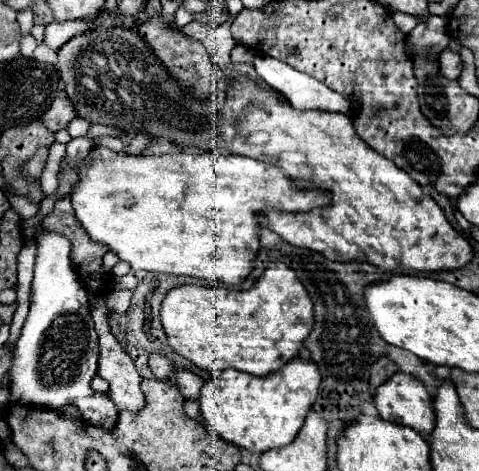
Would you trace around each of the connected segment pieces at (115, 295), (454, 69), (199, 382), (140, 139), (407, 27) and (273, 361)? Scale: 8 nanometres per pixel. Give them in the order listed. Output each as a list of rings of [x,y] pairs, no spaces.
[[[116,290],[116,292],[110,292],[108,298],[106,298],[108,312],[124,314],[128,310],[128,306],[130,306],[130,296],[132,296],[132,290]]]
[[[444,50],[440,54],[440,72],[444,72],[444,78],[452,78],[456,80],[462,72],[462,60],[456,52],[450,52],[450,50]]]
[[[176,368],[176,386],[184,398],[198,400],[198,394],[200,394],[200,388],[204,386],[204,380],[186,368]]]
[[[136,134],[136,136],[128,142],[128,146],[124,148],[124,152],[126,152],[126,154],[142,154],[144,150],[150,148],[150,144],[152,144],[152,138],[150,138],[148,134]]]
[[[394,12],[394,14],[392,14],[392,18],[394,18],[394,22],[396,22],[396,26],[398,26],[398,30],[400,30],[402,34],[410,32],[410,30],[418,24],[416,16],[410,16],[410,14],[400,14],[400,12]]]
[[[270,264],[264,276],[246,292],[178,286],[164,298],[160,318],[170,346],[212,377],[218,377],[226,368],[264,376],[300,354],[304,338],[312,332],[314,306],[294,270]]]

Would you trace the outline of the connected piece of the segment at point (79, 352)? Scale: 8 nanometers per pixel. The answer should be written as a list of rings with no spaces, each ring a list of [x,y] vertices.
[[[54,230],[36,234],[36,264],[30,292],[30,312],[14,348],[10,368],[10,400],[58,410],[64,404],[80,408],[84,420],[112,430],[118,410],[106,394],[96,394],[90,386],[98,370],[98,336],[88,310],[88,292],[70,266],[70,240]]]

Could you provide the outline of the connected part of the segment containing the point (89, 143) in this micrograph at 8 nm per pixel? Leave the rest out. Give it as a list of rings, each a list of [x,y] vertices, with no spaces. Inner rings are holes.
[[[74,138],[66,144],[66,156],[62,158],[62,162],[80,162],[80,158],[86,158],[88,152],[92,150],[94,140],[90,138]]]

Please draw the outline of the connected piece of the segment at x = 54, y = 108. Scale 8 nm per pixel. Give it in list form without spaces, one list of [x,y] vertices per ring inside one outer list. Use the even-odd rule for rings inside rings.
[[[58,98],[50,106],[50,110],[42,116],[42,122],[48,130],[58,132],[58,130],[66,128],[70,124],[70,120],[74,120],[74,118],[76,118],[76,108],[72,106],[72,102],[68,98]]]

